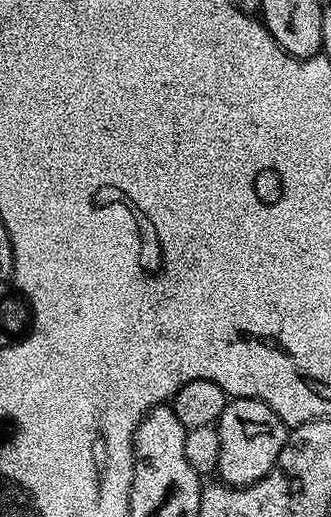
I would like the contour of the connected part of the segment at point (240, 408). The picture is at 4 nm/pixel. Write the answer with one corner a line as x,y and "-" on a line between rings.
235,398
226,401
221,418
216,422
219,432
219,464
217,474
226,486
250,486
265,478
275,464
287,437
287,427
267,404
254,398

